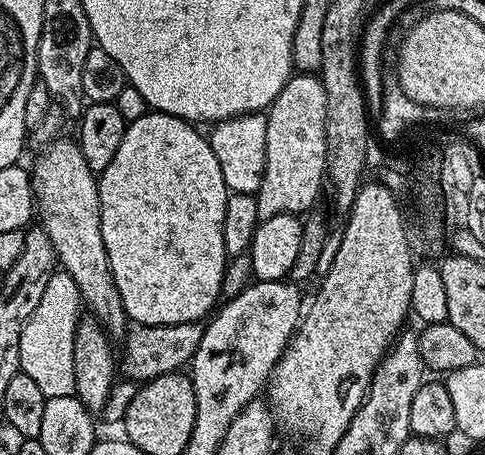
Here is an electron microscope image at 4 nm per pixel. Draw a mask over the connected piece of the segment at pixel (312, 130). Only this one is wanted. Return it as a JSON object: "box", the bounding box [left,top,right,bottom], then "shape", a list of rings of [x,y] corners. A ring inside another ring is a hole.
{"box":[255,72,327,221],"shape":[[[299,72],[291,75],[266,112],[264,177],[255,193],[259,221],[280,213],[300,216],[314,208],[326,180],[326,122],[327,94],[321,77]]]}

